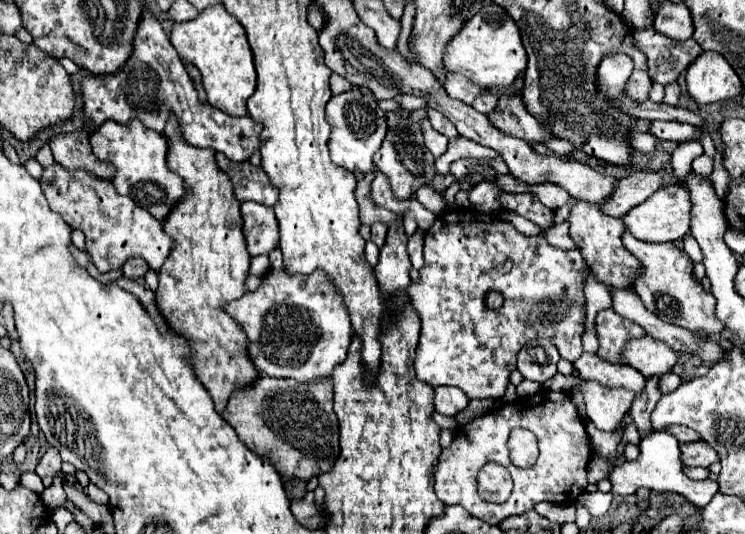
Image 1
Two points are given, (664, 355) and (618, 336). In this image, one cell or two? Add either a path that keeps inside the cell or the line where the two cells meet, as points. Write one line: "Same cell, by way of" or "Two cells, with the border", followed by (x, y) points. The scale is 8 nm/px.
Two cells, with the border (617, 363), (622, 360), (624, 346), (627, 345), (627, 343), (631, 341), (632, 338), (641, 338), (645, 335)

